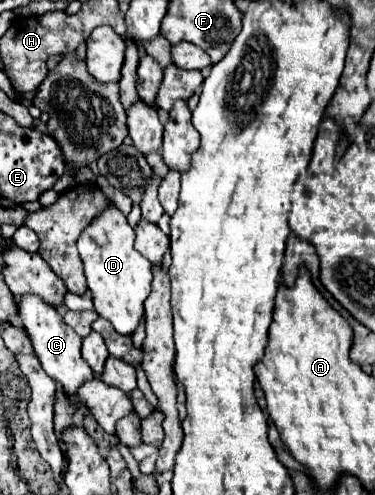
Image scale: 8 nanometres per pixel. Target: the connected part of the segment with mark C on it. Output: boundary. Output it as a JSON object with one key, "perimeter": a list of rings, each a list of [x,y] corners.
{"perimeter":[[[22,295],[16,297],[16,305],[18,305],[18,317],[24,325],[24,331],[34,347],[34,353],[42,365],[42,369],[62,385],[64,393],[76,401],[76,391],[84,381],[90,381],[94,377],[92,369],[86,365],[86,361],[80,355],[80,347],[82,347],[82,339],[76,335],[76,331],[72,327],[68,327],[62,319],[62,315],[58,313],[56,307],[50,307],[50,303],[42,301],[40,297],[34,295]]]}

